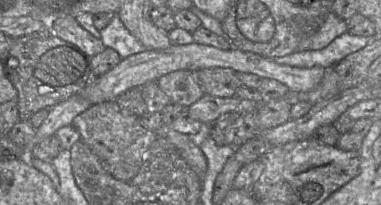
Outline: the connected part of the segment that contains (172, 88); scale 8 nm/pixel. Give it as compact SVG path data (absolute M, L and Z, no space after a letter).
M174 71L160 77L156 82L171 102L177 103L185 109L204 95L191 71Z

